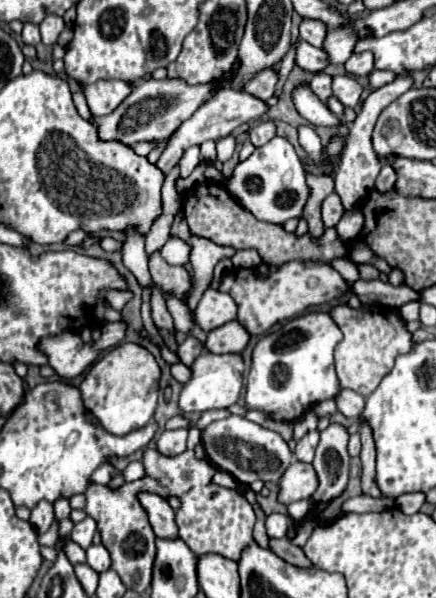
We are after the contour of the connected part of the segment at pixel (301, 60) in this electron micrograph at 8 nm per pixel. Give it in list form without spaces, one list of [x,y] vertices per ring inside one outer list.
[[[304,40],[296,46],[296,66],[300,66],[306,72],[322,72],[326,68],[326,60],[322,60],[322,50],[316,46],[306,44]]]

